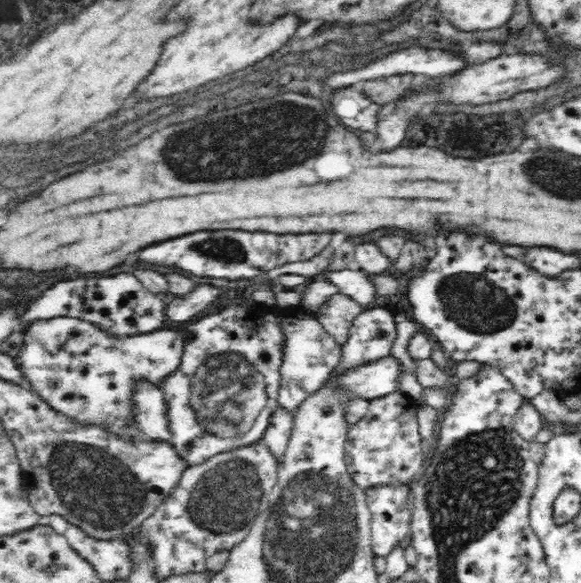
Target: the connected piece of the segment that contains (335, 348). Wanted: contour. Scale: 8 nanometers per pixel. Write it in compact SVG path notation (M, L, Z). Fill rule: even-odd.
M304 309L297 316L285 319L285 333L289 334L289 342L284 352L285 364L281 368L281 388L277 402L278 407L283 407L283 411L293 415L311 392L315 392L328 378L330 370L340 360L339 350L342 345L325 331L313 314Z

